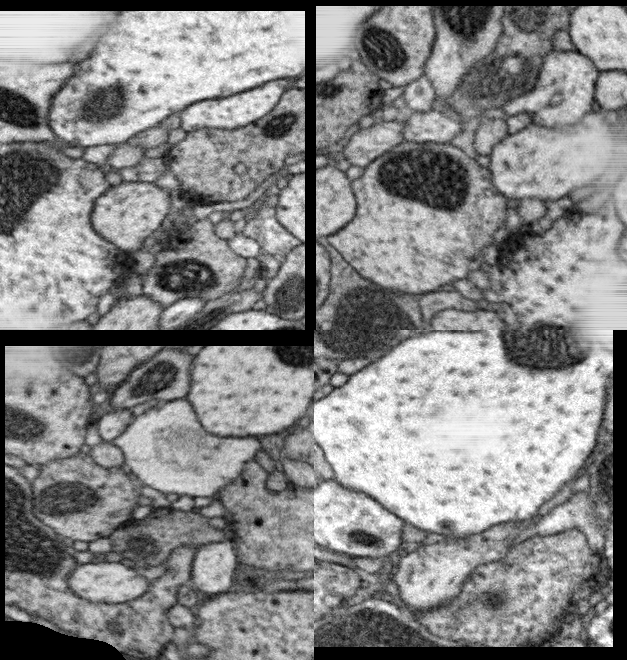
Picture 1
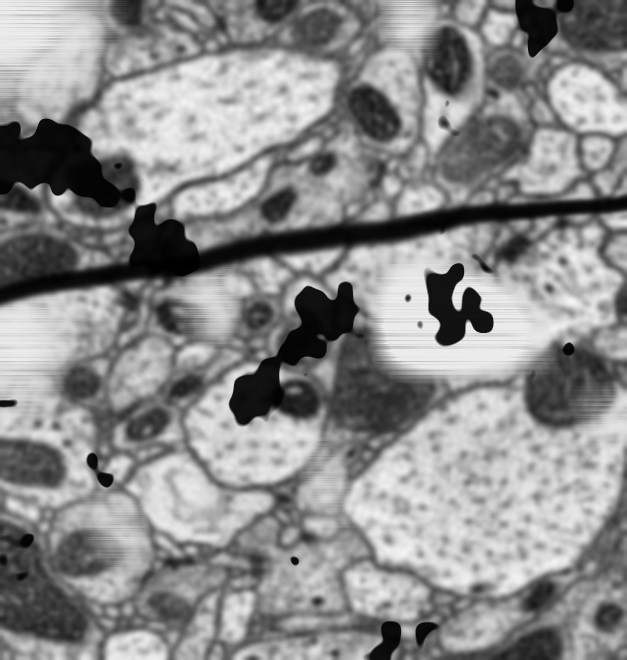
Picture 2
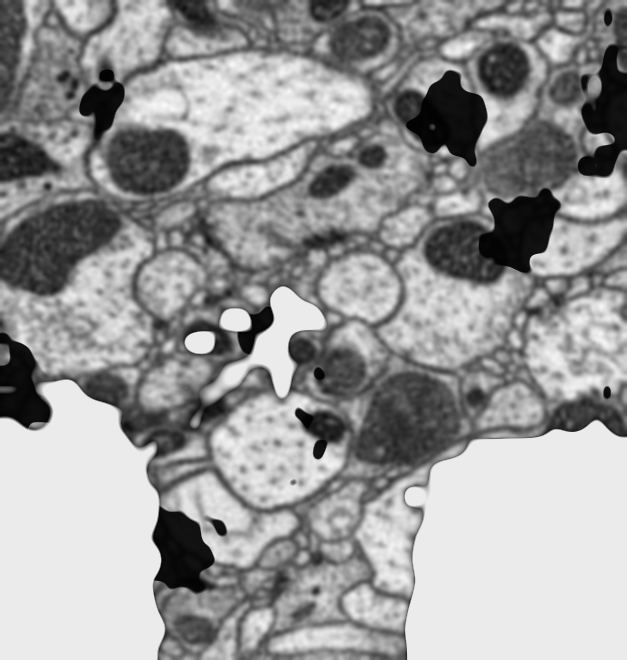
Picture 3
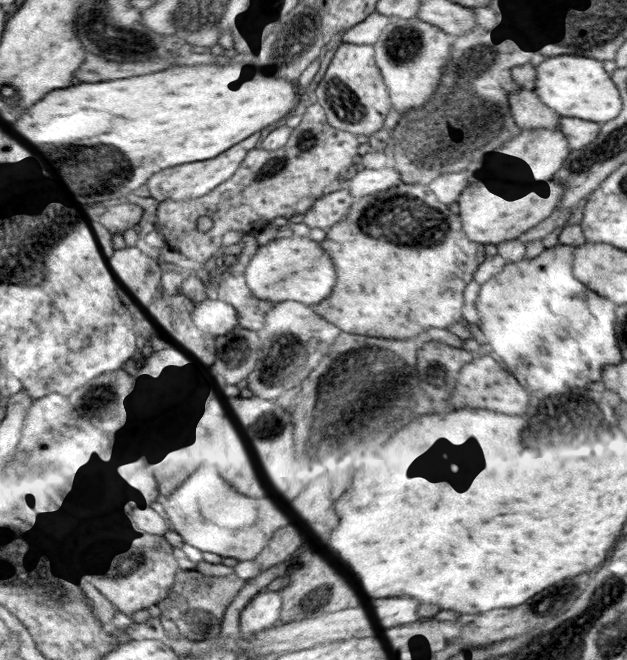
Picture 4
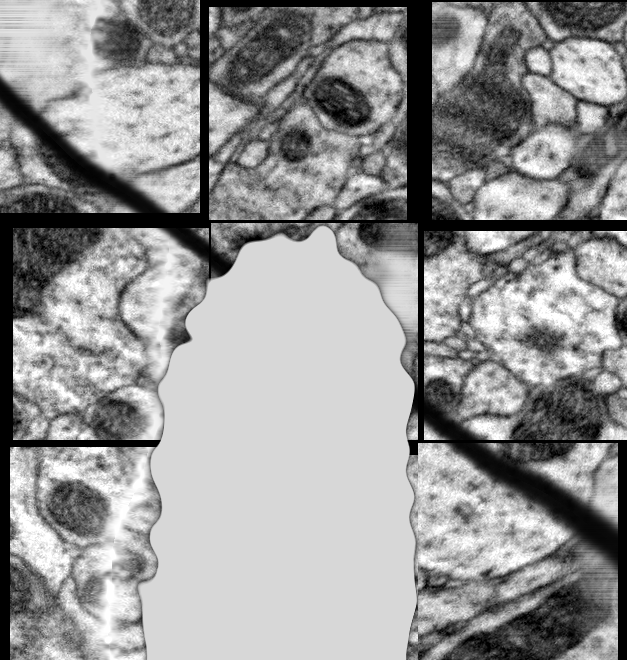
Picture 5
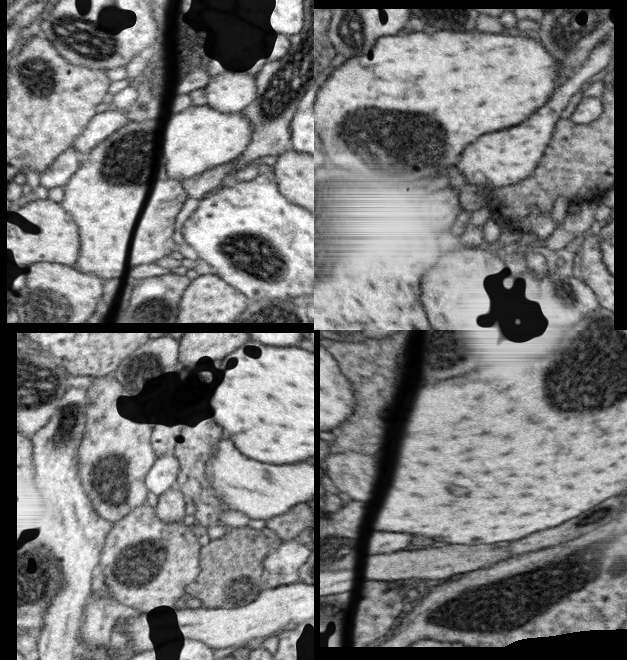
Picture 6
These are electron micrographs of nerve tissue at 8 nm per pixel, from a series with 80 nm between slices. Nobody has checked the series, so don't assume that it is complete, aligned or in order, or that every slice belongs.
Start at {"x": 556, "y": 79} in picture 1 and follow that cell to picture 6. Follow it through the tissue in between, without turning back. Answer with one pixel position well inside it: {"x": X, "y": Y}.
{"x": 229, "y": 93}

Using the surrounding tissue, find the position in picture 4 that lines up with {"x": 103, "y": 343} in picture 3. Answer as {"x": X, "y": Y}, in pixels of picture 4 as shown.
{"x": 90, "y": 346}

